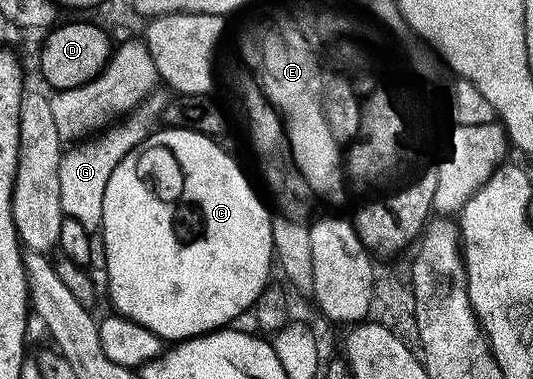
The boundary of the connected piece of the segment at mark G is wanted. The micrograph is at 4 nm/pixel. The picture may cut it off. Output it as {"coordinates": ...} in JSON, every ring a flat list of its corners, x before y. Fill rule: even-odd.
{"coordinates":[[156,88,117,124,71,145,63,153,60,160,60,204,65,217,84,224,84,228,88,231,101,231,104,216,104,188,108,188,108,179,112,177,112,172,116,172,116,164,120,164,120,160,124,160,128,152,132,152,145,138,155,133,156,125,168,101,168,94,165,93,167,94,165,89]]}

